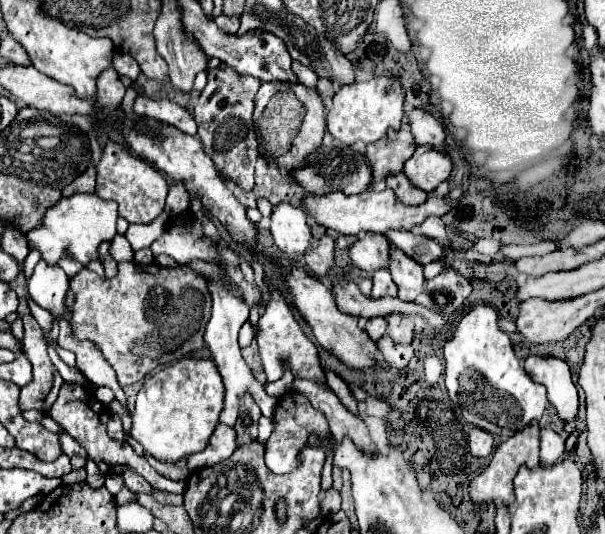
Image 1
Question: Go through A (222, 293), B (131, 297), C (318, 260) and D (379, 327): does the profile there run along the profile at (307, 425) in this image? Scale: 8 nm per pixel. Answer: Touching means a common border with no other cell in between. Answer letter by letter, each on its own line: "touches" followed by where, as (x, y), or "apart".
A: touches (275, 408)
B: apart
C: apart
D: apart

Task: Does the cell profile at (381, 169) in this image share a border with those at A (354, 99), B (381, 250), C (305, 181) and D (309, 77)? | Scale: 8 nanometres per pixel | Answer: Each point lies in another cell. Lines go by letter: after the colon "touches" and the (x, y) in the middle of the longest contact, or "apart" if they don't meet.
A: touches (386, 133)
B: apart
C: touches (371, 166)
D: apart

